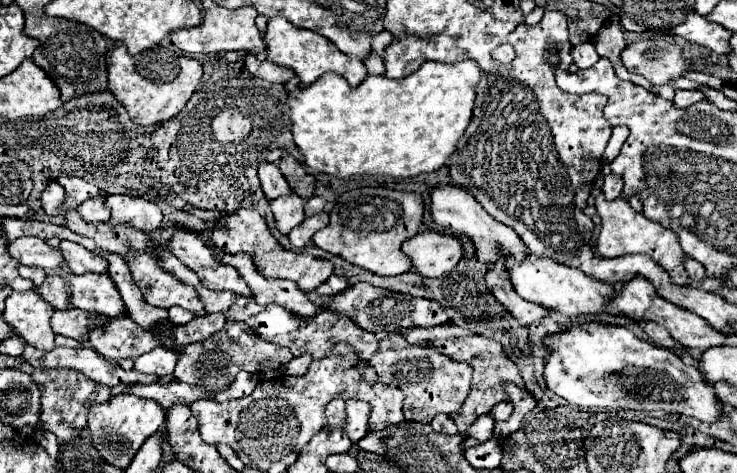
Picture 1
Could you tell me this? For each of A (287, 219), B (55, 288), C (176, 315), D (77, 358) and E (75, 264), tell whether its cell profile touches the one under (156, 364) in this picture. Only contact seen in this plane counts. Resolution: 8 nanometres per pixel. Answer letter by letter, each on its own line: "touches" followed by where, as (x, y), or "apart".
A: apart
B: apart
C: apart
D: touches (146, 373)
E: apart

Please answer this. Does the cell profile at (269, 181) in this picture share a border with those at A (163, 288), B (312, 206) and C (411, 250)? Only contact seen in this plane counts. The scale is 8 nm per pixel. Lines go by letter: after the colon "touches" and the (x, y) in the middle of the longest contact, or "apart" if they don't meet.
A: apart
B: apart
C: apart

